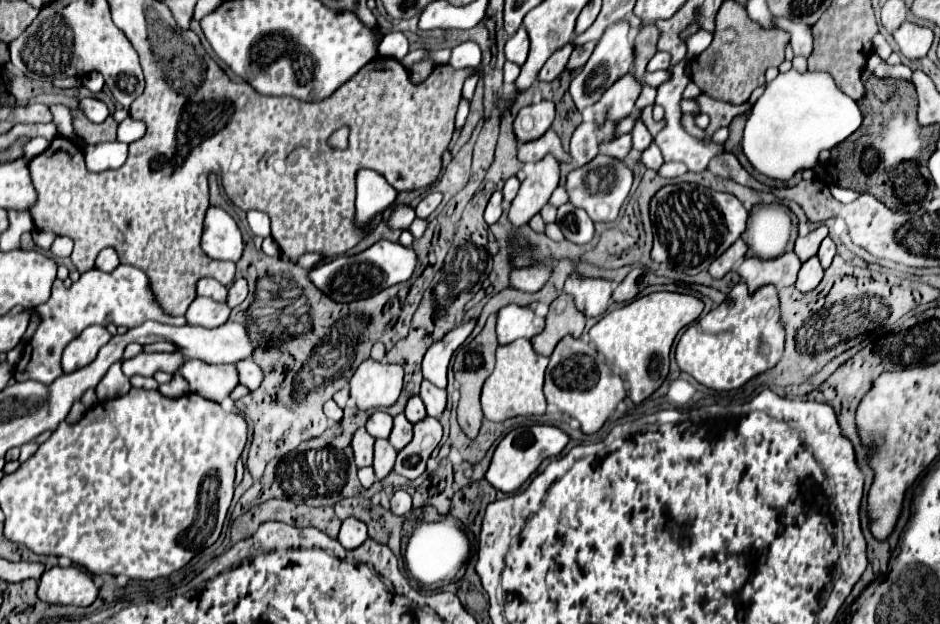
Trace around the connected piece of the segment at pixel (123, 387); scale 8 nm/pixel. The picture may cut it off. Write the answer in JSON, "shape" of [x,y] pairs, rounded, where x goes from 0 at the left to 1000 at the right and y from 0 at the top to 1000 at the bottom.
{"shape":[[[122,582],[114,595],[114,601],[105,611],[105,617],[103,617],[103,636],[105,636],[105,643],[112,643],[112,639],[120,639],[120,636],[133,633],[137,623],[139,623],[139,614],[131,601],[129,582]]]}

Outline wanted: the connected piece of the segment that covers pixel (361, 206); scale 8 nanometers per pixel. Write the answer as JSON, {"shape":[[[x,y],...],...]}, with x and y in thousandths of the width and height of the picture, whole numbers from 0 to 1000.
{"shape":[[[384,271],[380,277],[380,345],[378,345],[378,357],[382,361],[382,354],[386,354],[386,348],[390,348],[390,354],[395,354],[397,345],[410,338],[418,322],[420,322],[420,303],[410,290],[407,280],[397,277],[397,271]]]}

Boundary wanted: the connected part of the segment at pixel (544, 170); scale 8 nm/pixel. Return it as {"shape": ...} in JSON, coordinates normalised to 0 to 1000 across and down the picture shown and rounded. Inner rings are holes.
{"shape":[[[582,248],[567,264],[541,335],[541,354],[548,364],[563,357],[565,348],[571,345],[573,335],[578,335],[578,329],[584,325],[584,316],[595,300],[595,264],[597,258],[590,248]]]}

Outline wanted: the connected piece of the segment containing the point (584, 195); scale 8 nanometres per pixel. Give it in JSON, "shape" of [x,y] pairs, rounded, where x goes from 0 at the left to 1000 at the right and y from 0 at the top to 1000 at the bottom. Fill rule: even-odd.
{"shape":[[[635,248],[629,261],[603,280],[605,322],[622,335],[631,354],[654,354],[661,329],[665,325],[671,306],[671,296],[673,296],[673,274],[661,255],[646,248]]]}

